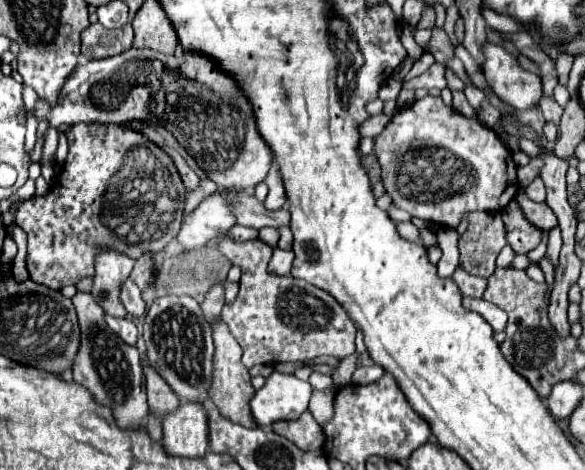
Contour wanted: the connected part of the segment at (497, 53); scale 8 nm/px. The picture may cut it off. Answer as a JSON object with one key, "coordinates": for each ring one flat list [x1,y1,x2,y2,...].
{"coordinates":[[484,45,482,73,496,91,496,95,516,109,536,107,542,99,540,77,524,71,518,57,508,53,502,45]]}

